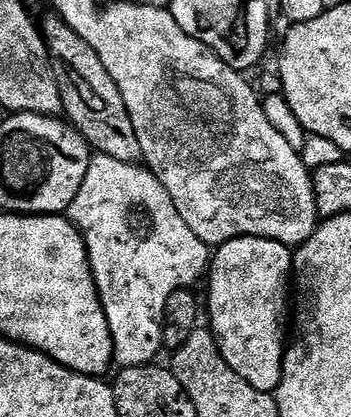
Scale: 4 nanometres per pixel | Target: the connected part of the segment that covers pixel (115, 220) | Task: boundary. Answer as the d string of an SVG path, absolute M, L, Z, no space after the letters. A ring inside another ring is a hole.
M101 153L90 156L87 175L83 179L83 187L79 187L79 195L75 195L75 199L72 205L69 206L67 213L73 224L80 229L81 237L84 239L85 246L87 247L89 266L93 272L95 287L99 291L99 299L103 303L103 311L107 315L107 323L111 327L114 362L121 369L135 369L140 365L156 362L158 360L157 352L162 352L163 349L167 299L171 299L171 295L175 295L175 291L193 287L193 284L200 277L202 280L206 276L211 264L210 246L206 245L203 239L199 239L199 235L195 235L195 231L191 231L191 227L187 227L187 223L183 223L183 215L179 215L179 211L175 211L175 203L171 199L171 195L167 195L167 187L163 187L163 183L159 183L159 179L147 167L142 167L140 164L133 164L131 162L119 162L119 160L113 159L111 156Z

